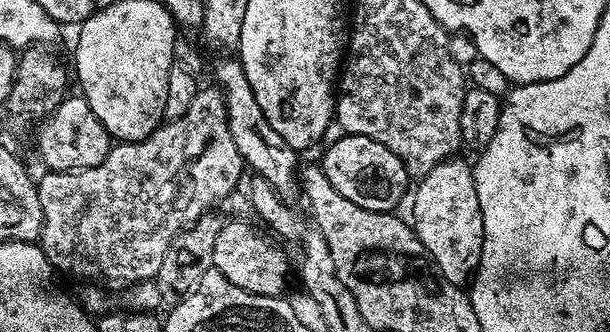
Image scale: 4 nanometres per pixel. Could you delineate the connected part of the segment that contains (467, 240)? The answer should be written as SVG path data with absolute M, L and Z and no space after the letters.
M469 164L465 168L440 168L437 165L422 177L418 184L411 206L411 227L420 240L424 255L433 258L438 275L448 284L464 285L481 260L483 240L484 216L479 210L478 190L474 184L472 165Z

